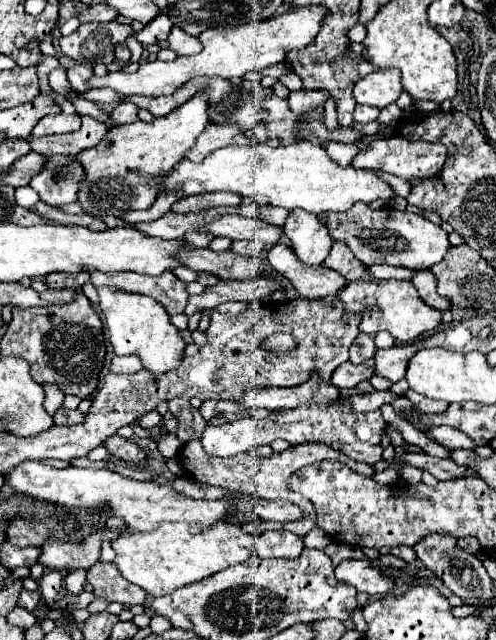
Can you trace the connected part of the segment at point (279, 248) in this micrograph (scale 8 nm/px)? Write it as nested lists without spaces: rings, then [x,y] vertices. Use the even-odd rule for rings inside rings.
[[[276,244],[268,252],[268,262],[276,272],[286,276],[294,284],[298,294],[306,300],[318,300],[318,298],[332,296],[348,284],[338,272],[332,272],[326,266],[314,268],[314,266],[302,264],[292,252],[292,248],[282,246],[282,244]]]

